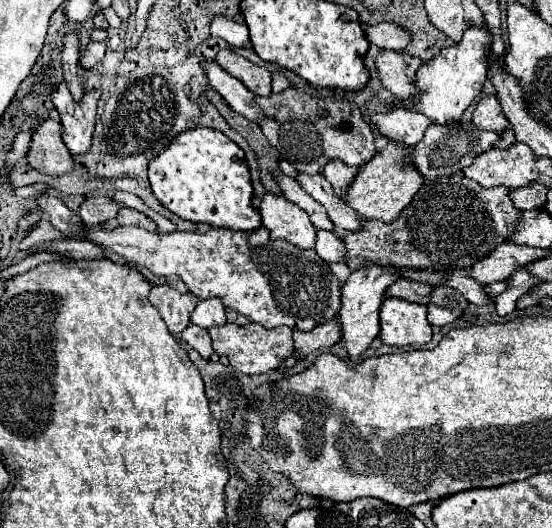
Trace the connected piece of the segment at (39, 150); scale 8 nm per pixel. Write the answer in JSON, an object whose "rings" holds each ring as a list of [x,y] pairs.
{"rings":[[[46,119],[34,131],[26,159],[32,169],[46,175],[58,177],[72,171],[74,159],[62,141],[62,125],[58,121]]]}

